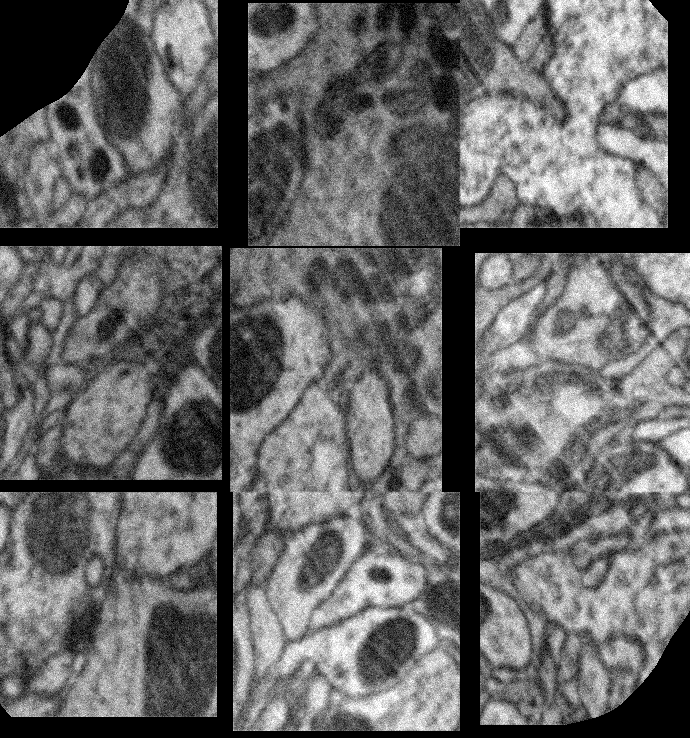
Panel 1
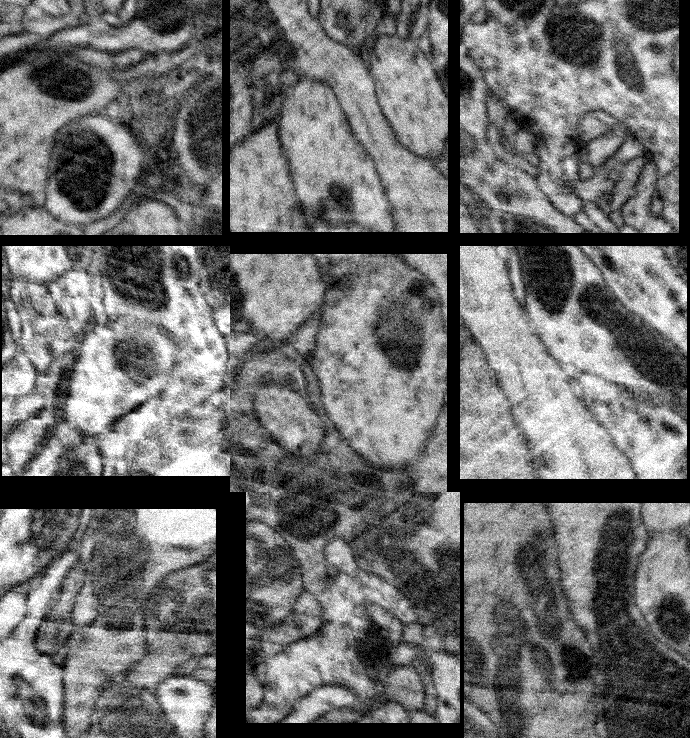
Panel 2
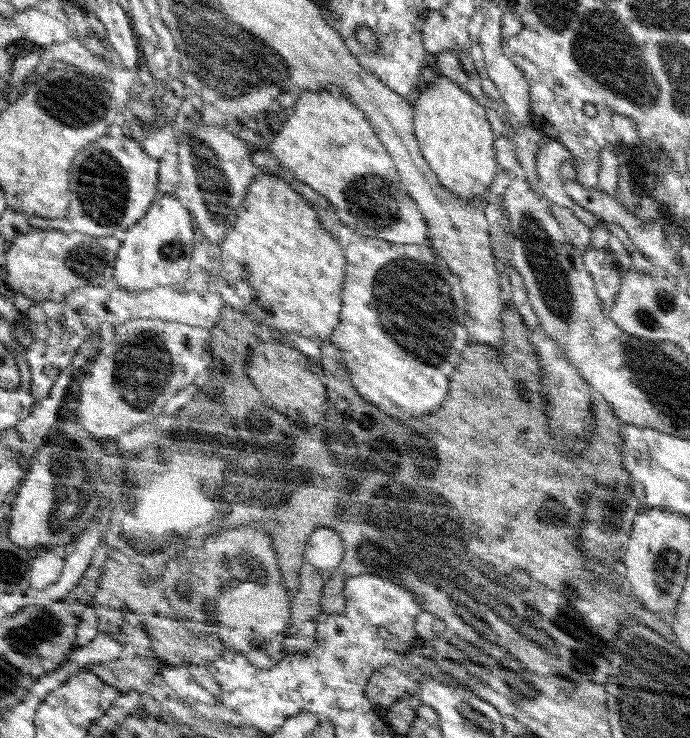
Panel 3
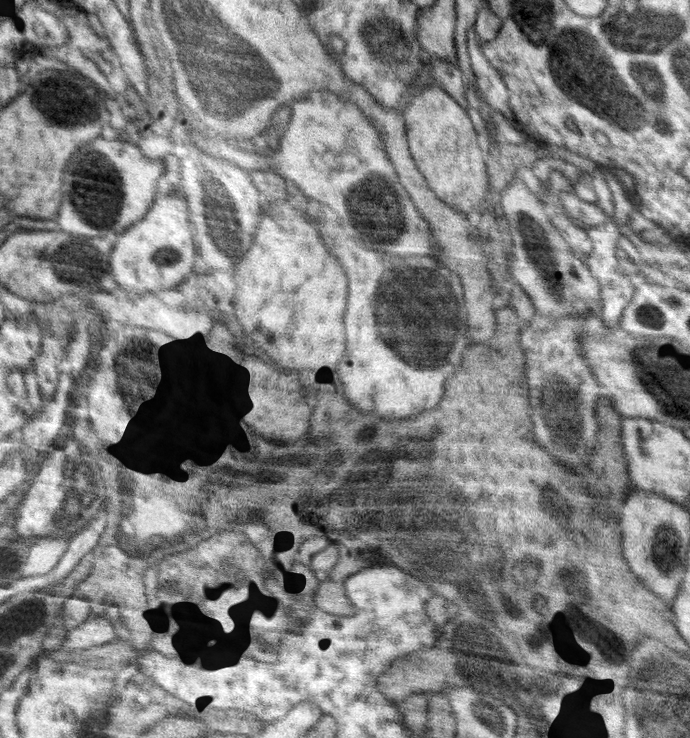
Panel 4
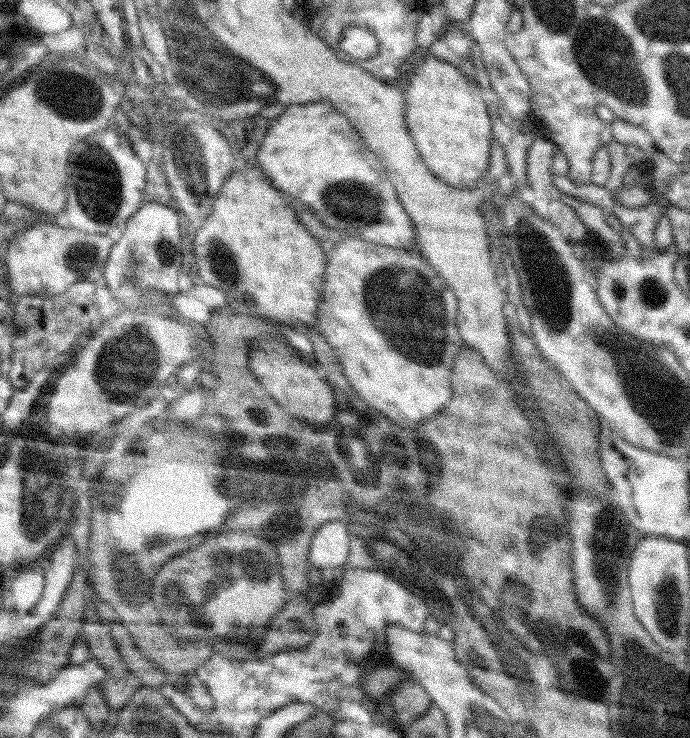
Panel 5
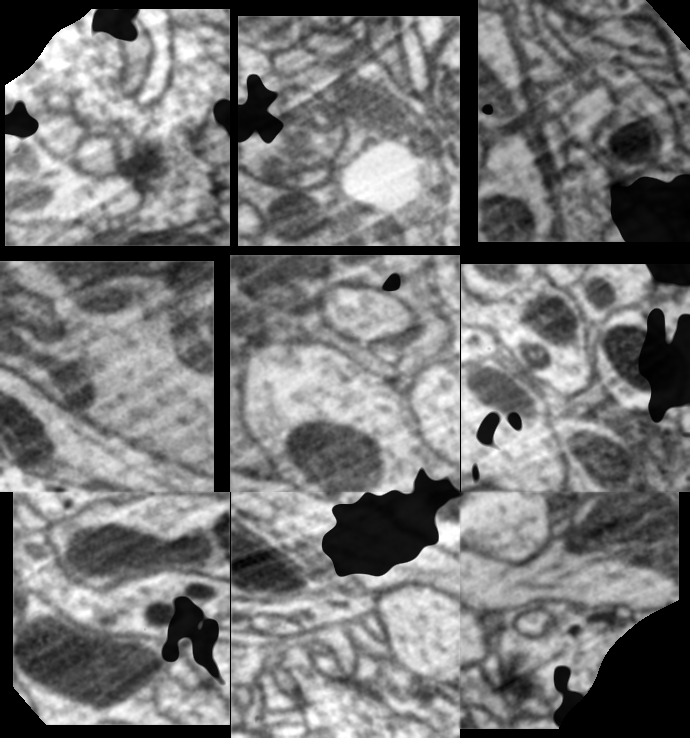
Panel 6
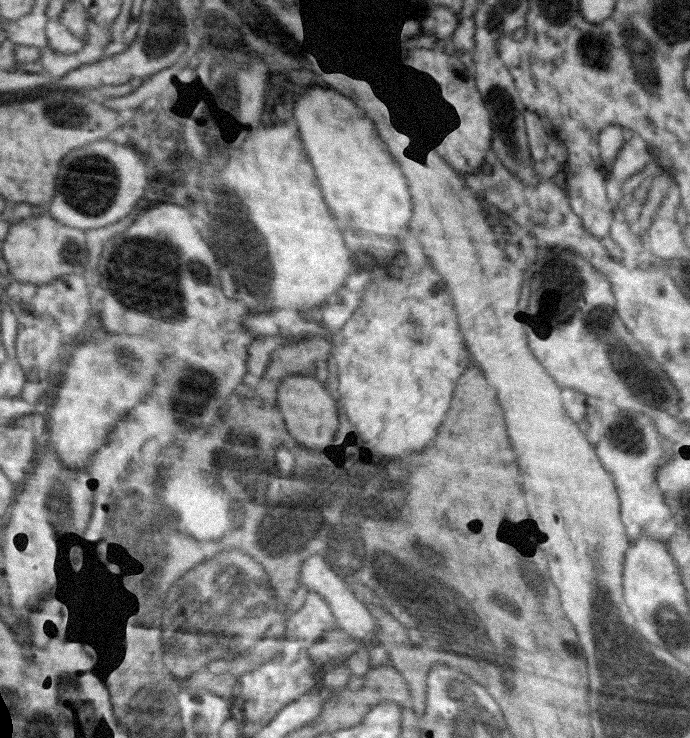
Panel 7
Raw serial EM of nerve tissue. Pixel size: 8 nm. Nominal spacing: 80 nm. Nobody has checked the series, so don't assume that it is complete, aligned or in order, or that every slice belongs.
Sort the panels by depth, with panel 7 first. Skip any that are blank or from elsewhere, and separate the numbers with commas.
7, 2, 6, 5, 3, 4, 1

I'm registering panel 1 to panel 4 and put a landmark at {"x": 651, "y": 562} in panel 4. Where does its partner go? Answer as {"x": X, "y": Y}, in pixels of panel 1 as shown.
{"x": 302, "y": 22}

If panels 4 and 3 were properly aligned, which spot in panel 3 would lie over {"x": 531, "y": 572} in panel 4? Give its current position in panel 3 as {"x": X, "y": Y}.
{"x": 527, "y": 579}

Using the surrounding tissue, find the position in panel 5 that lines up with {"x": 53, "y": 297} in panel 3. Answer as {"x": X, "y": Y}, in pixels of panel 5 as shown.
{"x": 49, "y": 294}

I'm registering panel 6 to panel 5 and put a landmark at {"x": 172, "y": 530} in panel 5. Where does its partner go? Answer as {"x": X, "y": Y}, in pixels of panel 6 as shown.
{"x": 367, "y": 157}

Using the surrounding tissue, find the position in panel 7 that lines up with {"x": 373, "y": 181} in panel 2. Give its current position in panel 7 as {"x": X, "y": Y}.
{"x": 407, "y": 199}

